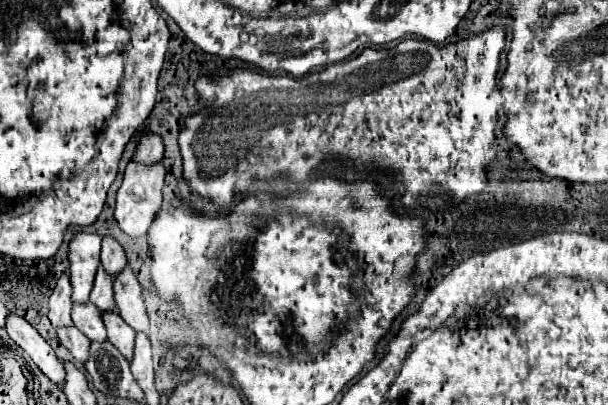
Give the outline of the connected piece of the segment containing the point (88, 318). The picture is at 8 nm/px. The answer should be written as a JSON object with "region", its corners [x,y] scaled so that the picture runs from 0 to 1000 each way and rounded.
{"region":[[[140,746],[140,756],[120,751],[120,800],[123,800],[146,840],[169,844],[169,840],[176,835],[173,805],[169,805],[169,790],[166,790],[166,775],[163,775],[160,756],[153,756],[153,746]]]}

